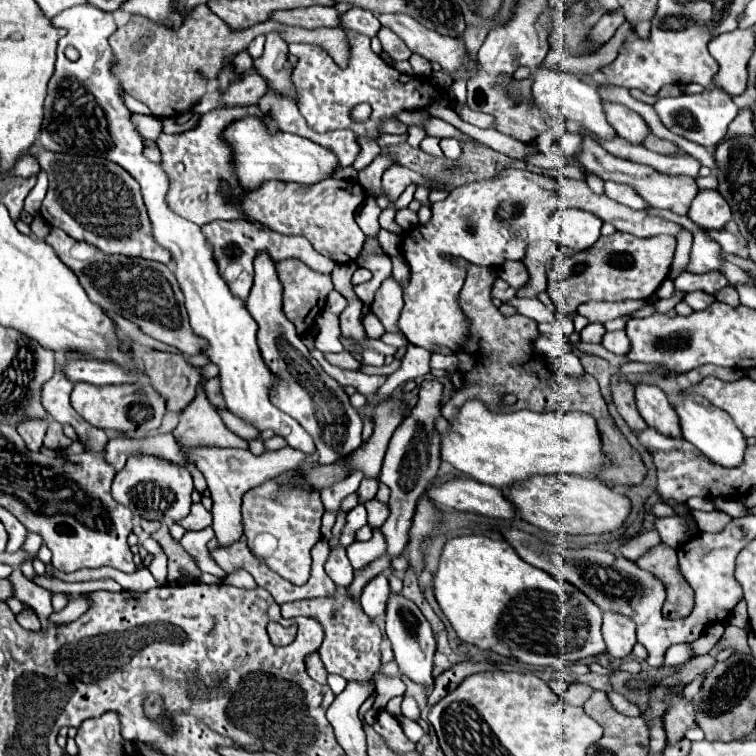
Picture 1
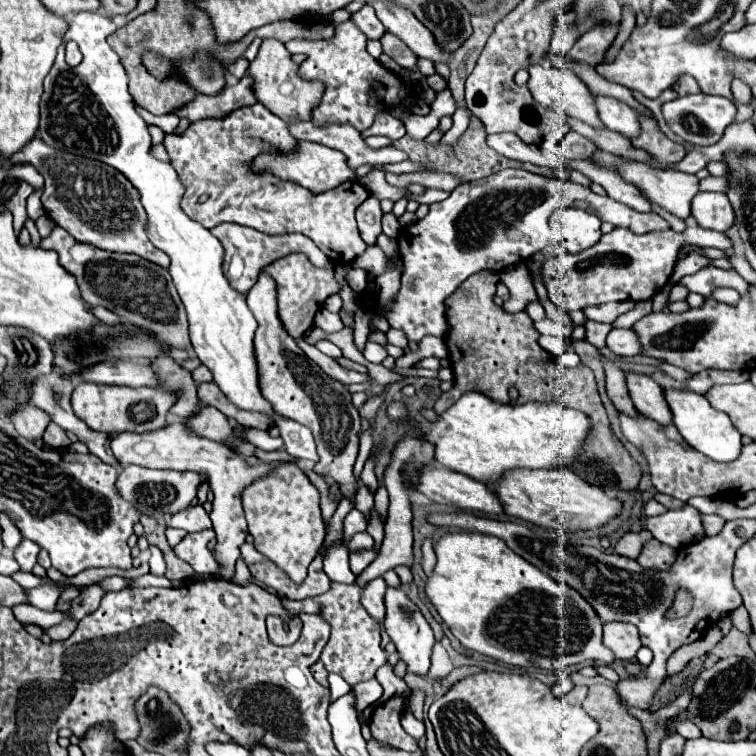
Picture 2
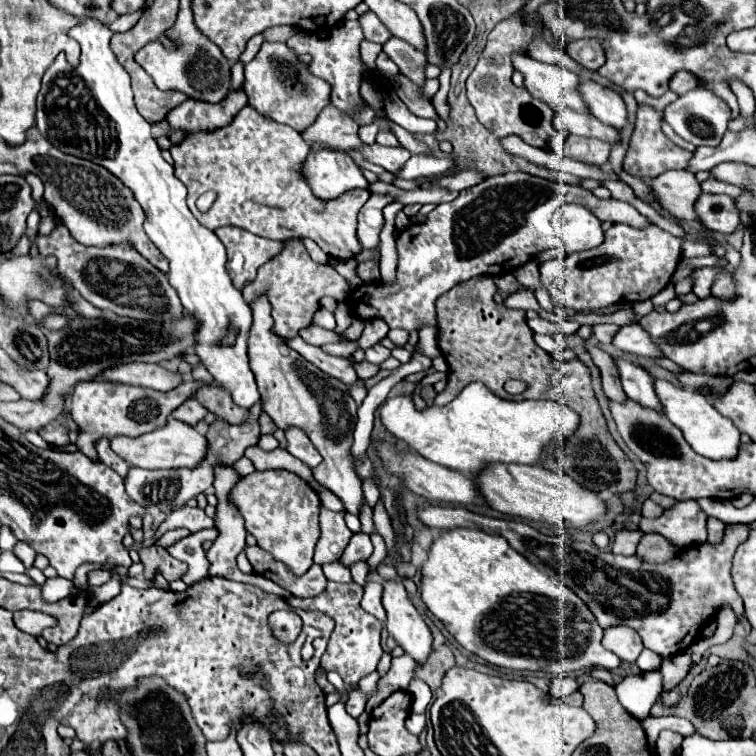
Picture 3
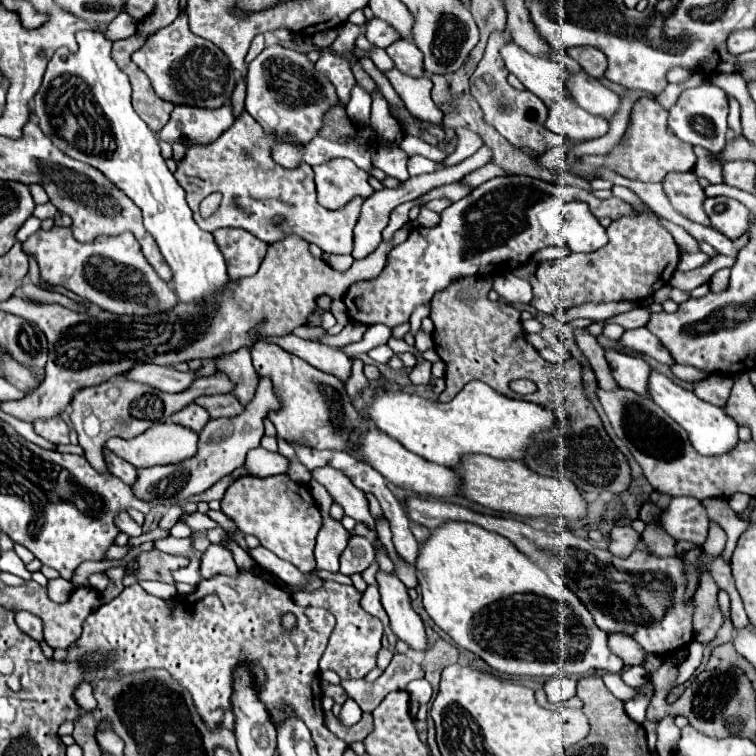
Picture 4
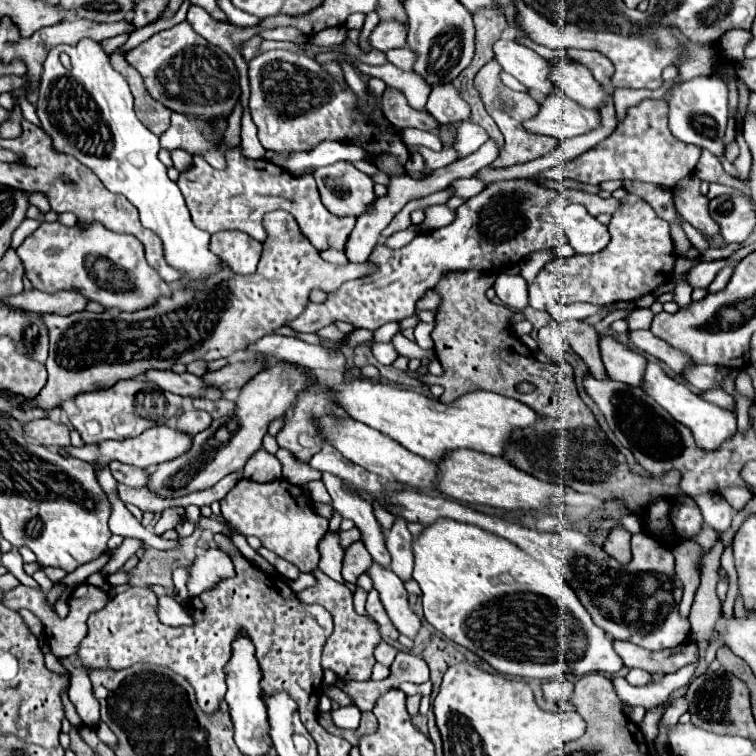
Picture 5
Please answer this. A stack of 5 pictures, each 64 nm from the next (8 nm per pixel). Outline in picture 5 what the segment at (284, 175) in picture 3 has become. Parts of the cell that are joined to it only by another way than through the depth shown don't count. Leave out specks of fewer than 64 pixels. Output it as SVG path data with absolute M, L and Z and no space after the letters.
M224 142L220 144L220 150L226 154L226 162L228 162L228 166L224 170L214 170L200 156L194 156L192 168L184 170L178 178L178 188L182 190L182 194L186 198L186 206L192 214L192 222L198 228L202 228L210 234L222 232L222 230L240 230L240 232L246 232L248 236L252 236L254 240L262 242L266 232L260 224L260 218L272 210L286 210L296 218L304 236L318 250L326 250L330 246L344 250L344 240L352 232L356 218L332 216L324 208L324 204L318 196L318 188L316 188L312 174L294 178L290 172L286 172L266 160L242 158L240 148L226 150Z

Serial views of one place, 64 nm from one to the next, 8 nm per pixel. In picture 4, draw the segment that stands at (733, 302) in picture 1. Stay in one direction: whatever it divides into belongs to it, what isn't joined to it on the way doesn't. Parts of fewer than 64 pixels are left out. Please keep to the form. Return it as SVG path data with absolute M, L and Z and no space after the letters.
M728 268L718 270L718 272L712 276L712 280L710 280L710 290L712 290L712 292L724 290L724 288L728 286L728 278L730 278L730 270L728 270Z

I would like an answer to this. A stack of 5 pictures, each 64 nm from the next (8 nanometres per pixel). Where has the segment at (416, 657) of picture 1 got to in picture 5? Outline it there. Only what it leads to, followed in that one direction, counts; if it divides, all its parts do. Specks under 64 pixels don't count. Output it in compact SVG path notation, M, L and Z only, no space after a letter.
M372 562L366 574L372 578L374 588L378 590L380 600L398 632L414 638L420 630L420 618L410 610L404 582L390 568L380 566L378 562Z

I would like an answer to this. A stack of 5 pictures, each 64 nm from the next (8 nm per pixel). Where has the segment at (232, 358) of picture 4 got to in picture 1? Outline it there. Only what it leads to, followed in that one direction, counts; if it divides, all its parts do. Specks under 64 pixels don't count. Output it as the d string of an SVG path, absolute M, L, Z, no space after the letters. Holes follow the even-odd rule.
M76 6L76 8L68 8L64 10L60 16L52 18L54 24L58 26L68 26L68 32L64 38L60 38L58 42L58 60L56 60L56 68L54 74L48 82L48 96L44 100L44 122L42 122L42 130L38 136L38 142L52 150L52 152L76 152L76 154L84 154L84 156L104 156L106 160L122 166L142 188L142 196L144 196L144 204L148 208L148 216L152 222L152 236L156 240L156 244L160 244L162 248L166 248L172 254L174 260L174 276L178 280L178 286L184 294L184 302L186 302L186 310L190 316L190 326L192 332L200 338L204 338L208 344L206 348L202 348L202 354L218 366L218 378L220 378L220 388L226 400L226 406L232 414L240 416L242 420L250 422L252 426L260 428L260 430L268 430L272 428L278 436L284 436L284 440L288 442L288 446L314 454L314 440L312 436L288 414L276 410L270 400L268 400L268 392L270 386L276 382L276 378L272 376L272 372L268 372L258 344L256 344L256 330L258 324L256 320L250 316L250 312L246 310L246 304L234 296L228 288L228 284L224 282L224 278L218 274L218 264L214 260L214 248L208 244L202 228L182 216L178 216L166 202L166 194L170 190L170 176L164 172L164 168L156 162L150 162L148 158L144 158L142 150L144 150L144 136L138 132L138 128L132 124L132 112L126 108L124 98L122 98L122 84L114 74L114 54L112 48L108 44L108 36L116 32L116 22L112 18L112 14L108 12L100 12L96 6ZM66 46L74 46L80 52L80 60L70 62L64 56L64 48Z

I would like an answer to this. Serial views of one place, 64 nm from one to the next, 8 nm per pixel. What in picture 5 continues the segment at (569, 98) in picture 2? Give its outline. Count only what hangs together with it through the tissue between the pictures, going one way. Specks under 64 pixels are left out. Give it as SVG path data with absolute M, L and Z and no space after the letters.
M496 40L492 50L496 62L504 68L504 72L516 76L522 84L528 84L528 88L538 90L544 96L554 92L556 86L548 80L548 62L534 50L512 40Z

